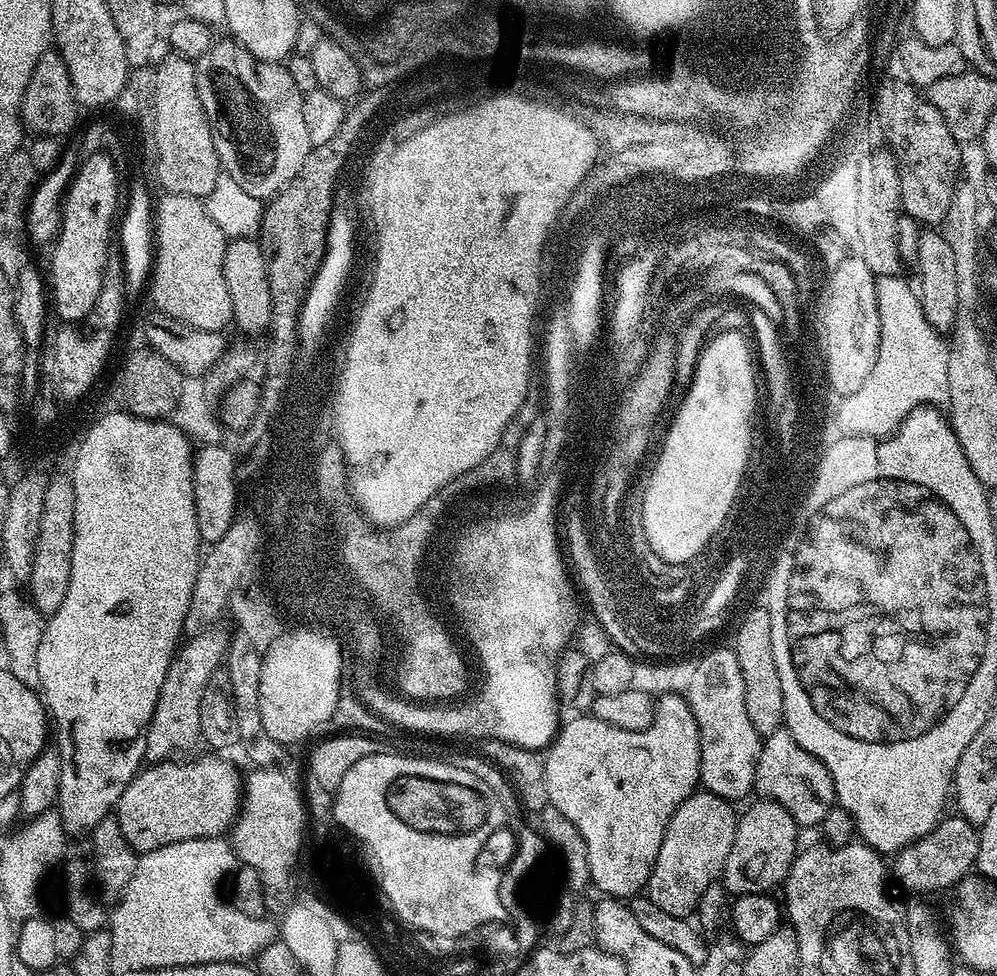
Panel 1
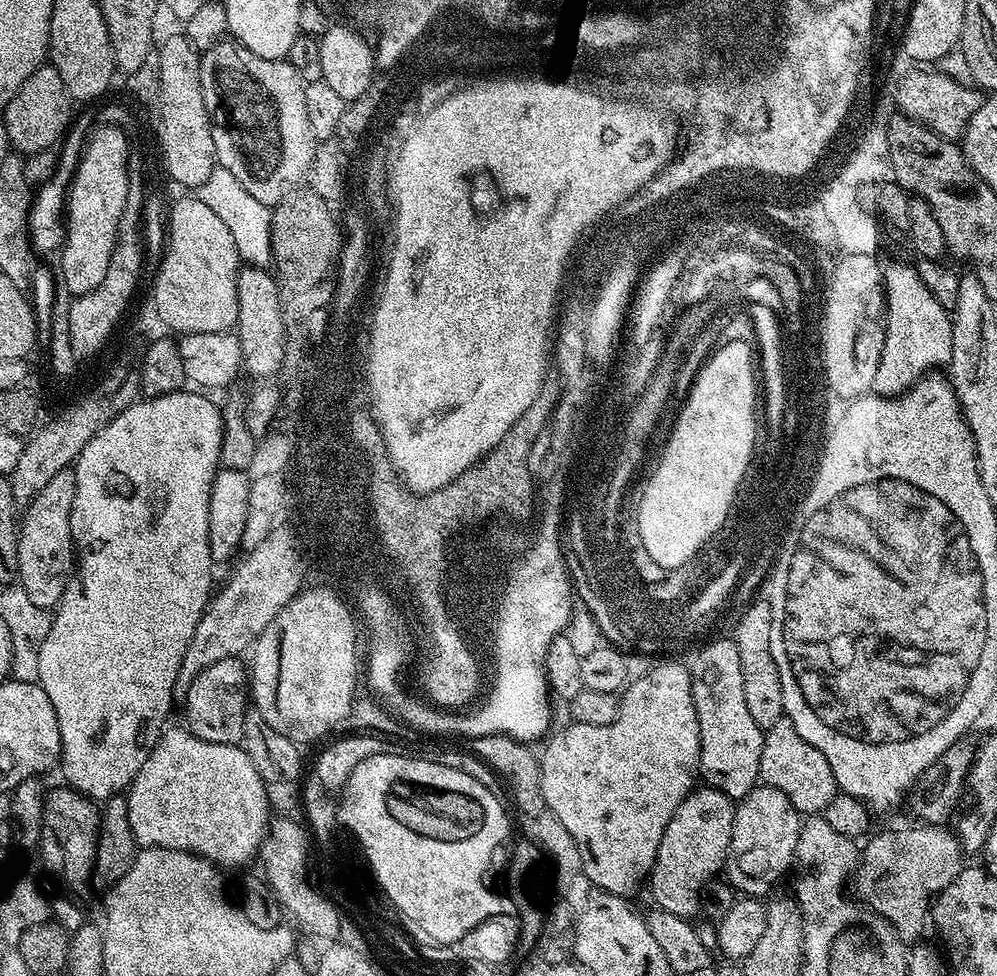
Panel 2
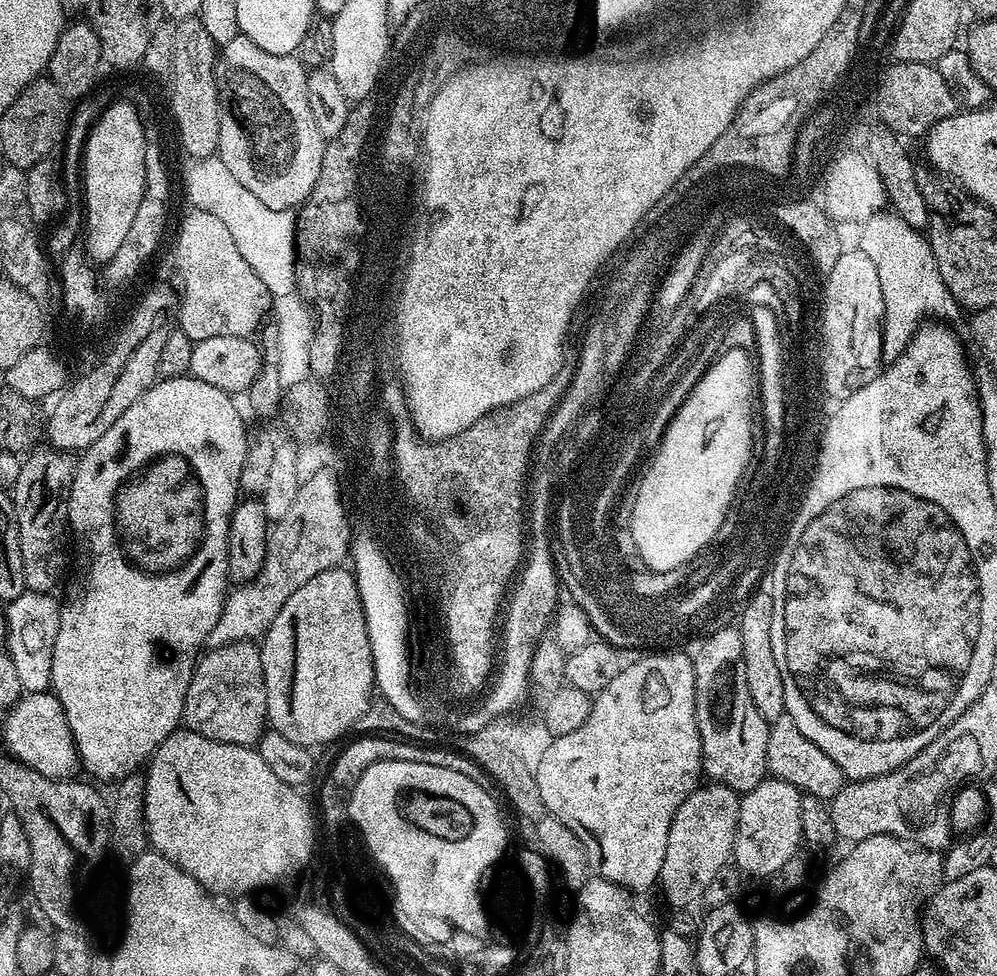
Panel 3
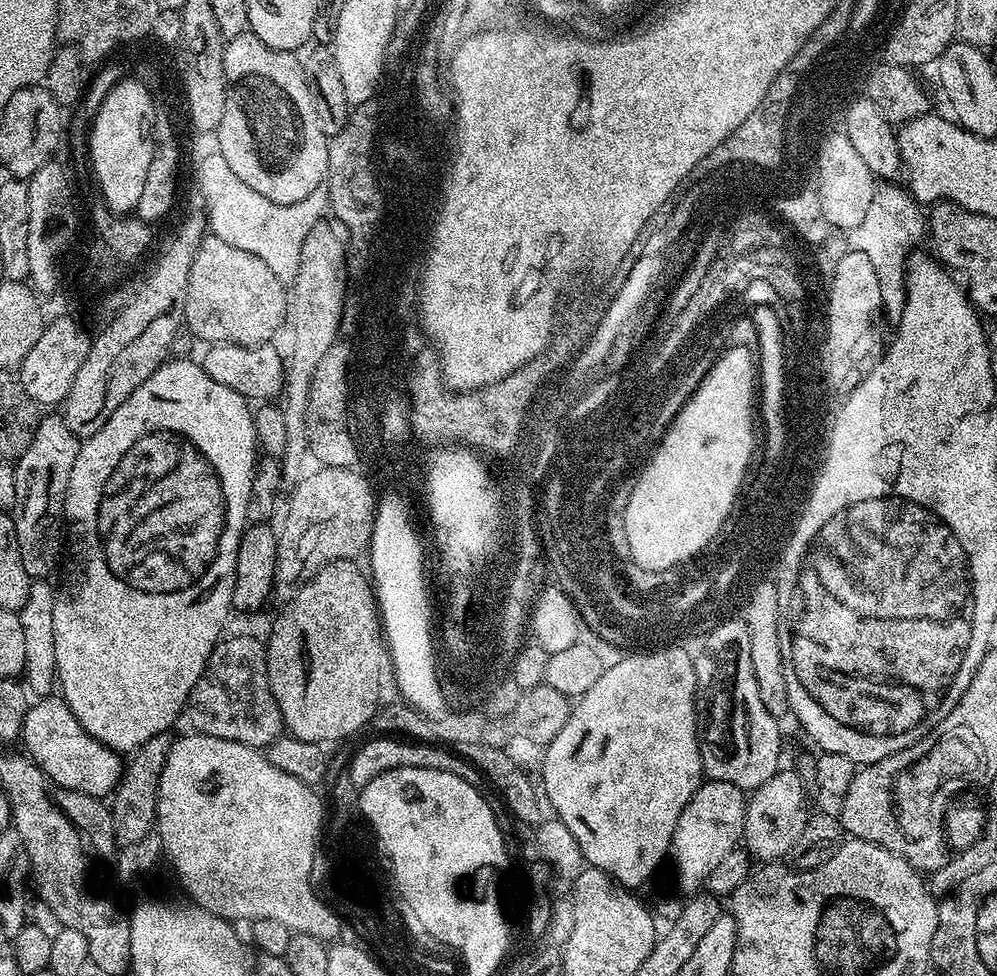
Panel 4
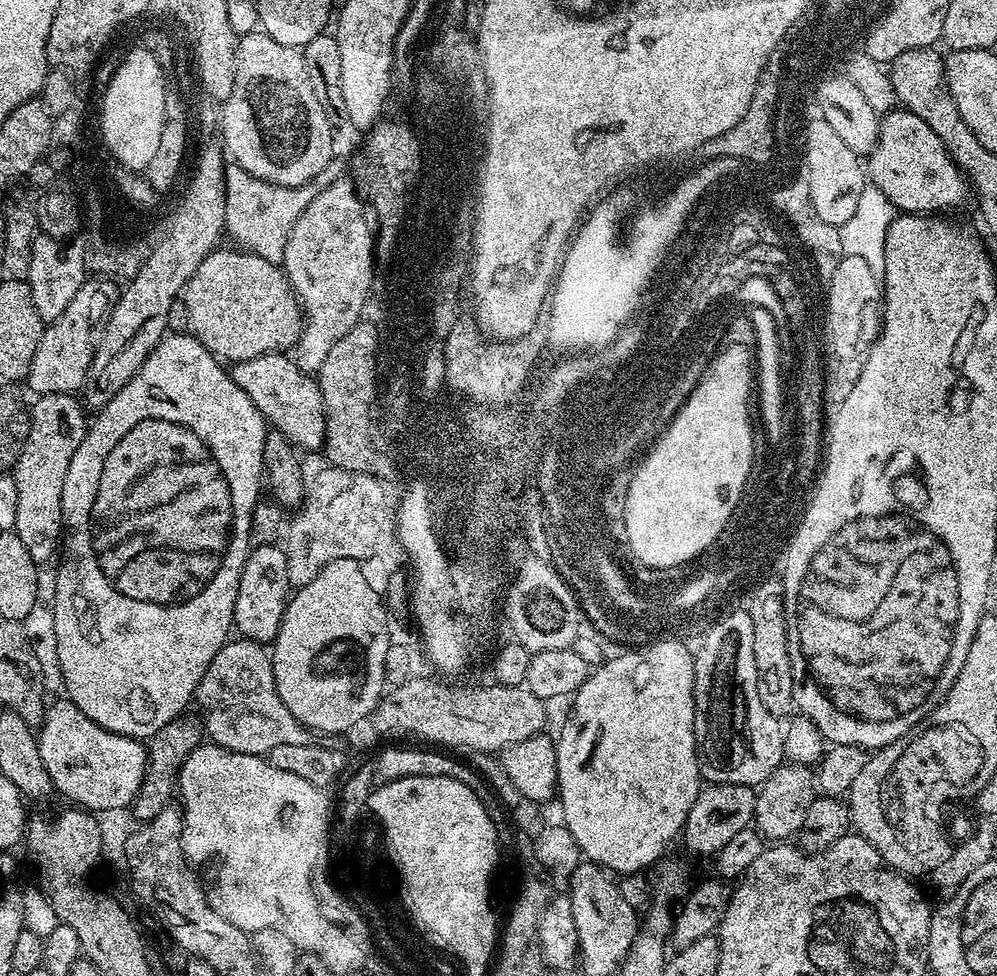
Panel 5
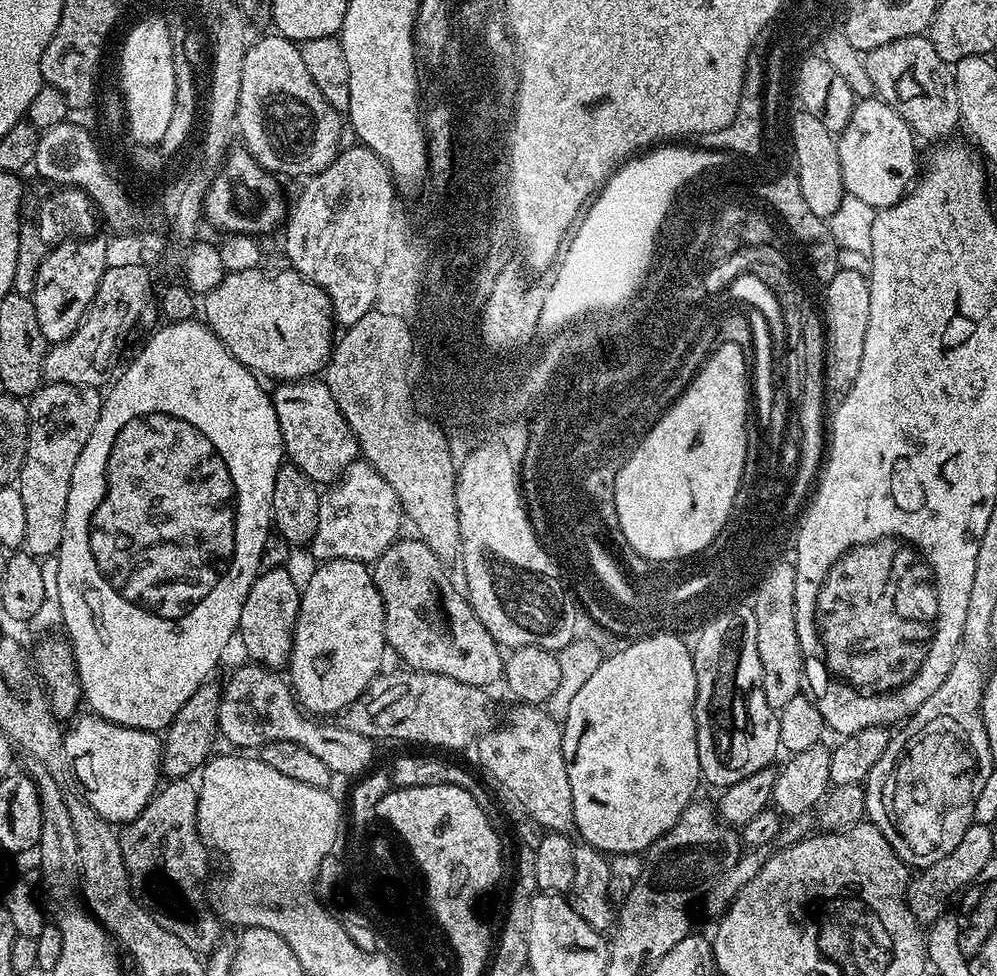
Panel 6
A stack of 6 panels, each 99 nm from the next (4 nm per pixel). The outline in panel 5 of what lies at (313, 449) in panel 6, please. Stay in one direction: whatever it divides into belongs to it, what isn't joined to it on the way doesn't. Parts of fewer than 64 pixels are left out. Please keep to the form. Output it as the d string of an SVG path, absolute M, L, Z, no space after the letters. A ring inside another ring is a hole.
M271 352L253 360L237 360L231 365L230 371L234 382L246 390L250 402L258 406L265 421L275 431L286 434L288 441L301 449L323 449L326 422L320 385L309 373L300 371L291 355Z

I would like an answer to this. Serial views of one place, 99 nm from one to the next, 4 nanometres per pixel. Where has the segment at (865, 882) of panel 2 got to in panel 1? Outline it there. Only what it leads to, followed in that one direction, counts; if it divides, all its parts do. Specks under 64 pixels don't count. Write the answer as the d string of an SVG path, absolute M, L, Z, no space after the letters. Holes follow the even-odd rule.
M959 814L941 819L934 831L915 840L891 861L890 876L908 892L940 892L951 889L976 868L980 834L977 825Z

